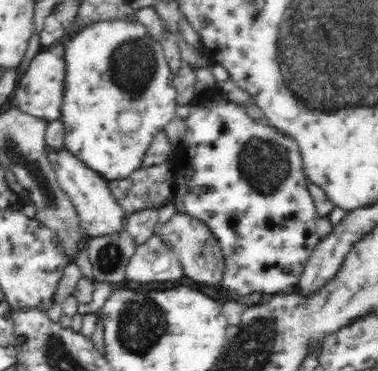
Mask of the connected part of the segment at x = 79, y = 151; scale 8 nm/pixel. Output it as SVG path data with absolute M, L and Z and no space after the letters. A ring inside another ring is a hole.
M129 18L91 21L60 44L65 61L65 80L59 120L65 131L66 151L109 182L129 177L140 168L140 160L153 137L177 118L177 87L163 44L145 23Z

